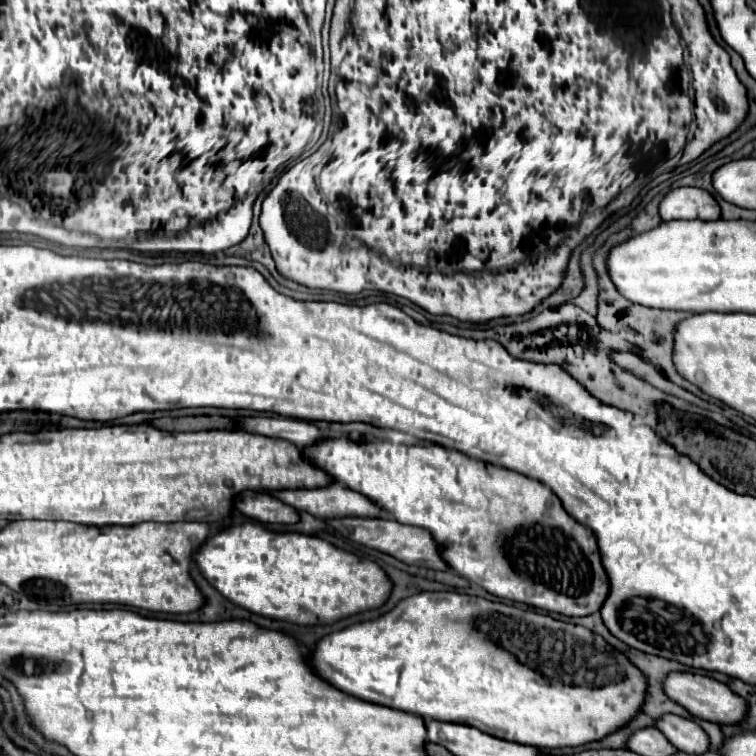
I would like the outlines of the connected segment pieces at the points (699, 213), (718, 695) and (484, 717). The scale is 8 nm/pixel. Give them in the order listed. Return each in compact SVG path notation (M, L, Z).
M680 187L672 189L660 203L660 217L672 219L720 219L718 201L704 189Z
M670 673L666 677L664 689L666 689L670 699L674 699L682 707L686 707L692 715L696 715L704 721L712 721L712 723L718 723L718 725L738 725L748 713L748 701L744 697L736 695L728 685L724 685L724 683L720 683L712 677L706 677L706 675Z
M418 593L412 595L404 601L398 603L390 613L366 621L360 625L350 625L344 631L332 633L318 641L318 645L312 651L312 667L320 677L324 677L328 683L338 687L340 691L346 691L354 697L360 697L370 703L380 703L386 707L396 707L400 711L410 711L416 715L422 715L424 719L438 719L438 721L452 721L452 723L462 723L476 727L484 733L490 733L494 737L522 743L522 745L534 745L534 747L544 747L544 749L560 749L560 747L580 747L592 741L600 741L606 735L622 729L628 725L640 711L646 701L646 691L648 691L648 677L622 653L606 643L604 637L598 633L574 625L574 623L564 623L556 621L550 615L540 615L536 611L522 611L514 605L506 605L500 601L488 601L482 597L472 597L472 595L460 595L460 593Z

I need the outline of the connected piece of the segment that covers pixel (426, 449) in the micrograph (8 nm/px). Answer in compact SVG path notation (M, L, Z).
M334 437L318 441L312 449L302 449L302 453L334 481L366 495L396 521L428 529L440 545L446 563L496 597L568 617L582 617L596 613L610 593L610 579L602 567L592 529L574 521L552 489L536 479L440 445L410 447L396 441L382 443L376 439L356 443L348 437Z

